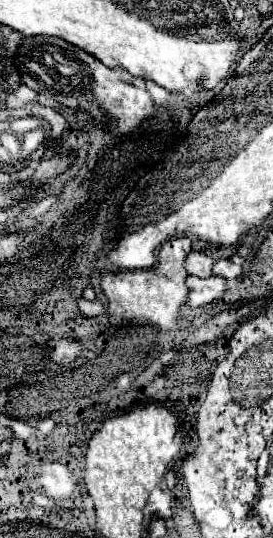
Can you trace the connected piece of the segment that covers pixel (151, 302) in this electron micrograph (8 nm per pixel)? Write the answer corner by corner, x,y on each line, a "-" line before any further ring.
171,238
161,246
159,262
151,270
137,270
137,272
119,272
119,274
105,274
101,278
101,288
107,296
107,316
111,324
121,324
123,320
147,320
155,328
167,332
177,328
177,312
187,300
187,286
185,278
185,258
191,252
189,238

